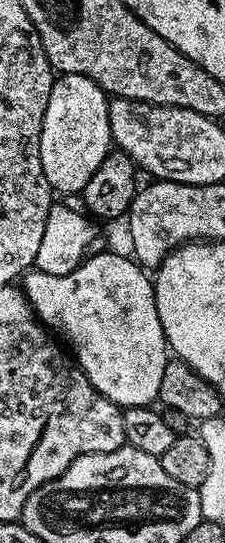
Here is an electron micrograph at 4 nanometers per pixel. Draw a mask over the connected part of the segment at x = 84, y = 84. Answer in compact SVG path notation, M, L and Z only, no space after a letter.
M62 74L48 94L48 110L40 134L40 162L55 193L81 193L82 187L96 174L100 162L110 155L110 100L108 93L92 78L80 74Z

